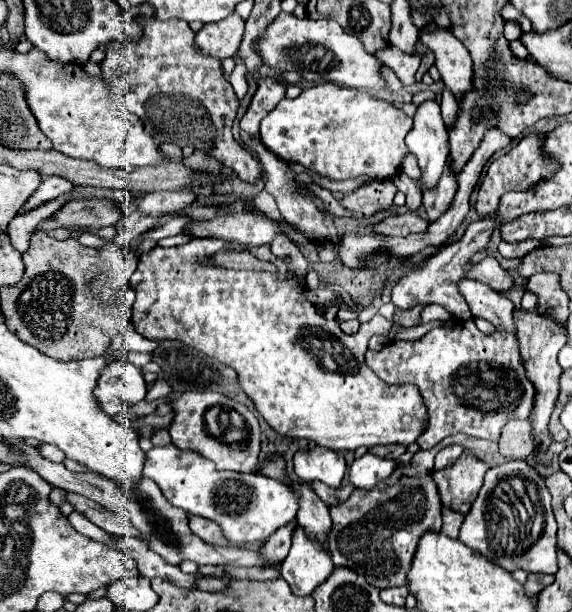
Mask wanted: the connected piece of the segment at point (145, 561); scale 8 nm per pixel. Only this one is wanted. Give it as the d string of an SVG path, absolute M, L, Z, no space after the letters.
M111 534L111 540L117 544L117 548L125 554L129 554L131 558L135 558L137 562L137 570L141 576L147 578L163 578L169 580L171 584L177 584L179 588L193 588L195 580L201 578L201 574L183 574L177 566L165 564L165 560L161 560L161 556L157 556L157 552L153 552L145 542L137 540L137 538L125 538L125 536L115 536Z

